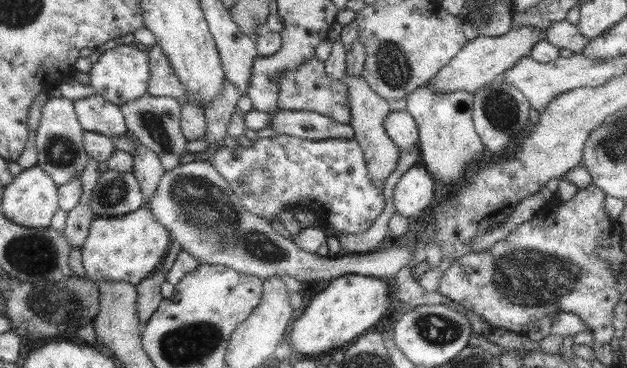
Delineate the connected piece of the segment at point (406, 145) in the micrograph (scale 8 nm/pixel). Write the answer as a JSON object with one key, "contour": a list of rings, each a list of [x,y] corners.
{"contour":[[[405,110],[389,112],[382,119],[382,126],[399,150],[408,150],[417,144],[418,131],[414,119]]]}

